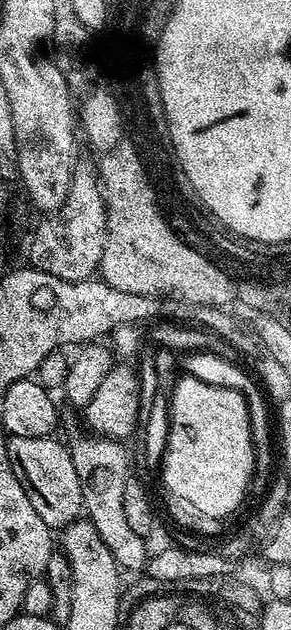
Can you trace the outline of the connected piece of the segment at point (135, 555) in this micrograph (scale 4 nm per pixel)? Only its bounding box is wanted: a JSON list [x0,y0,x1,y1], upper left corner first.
[69,436,148,572]

